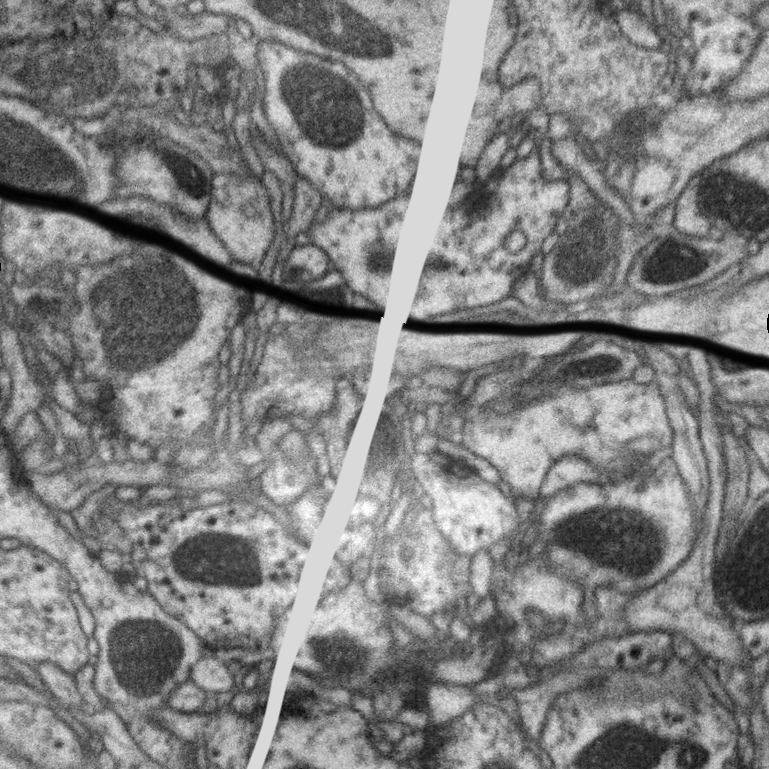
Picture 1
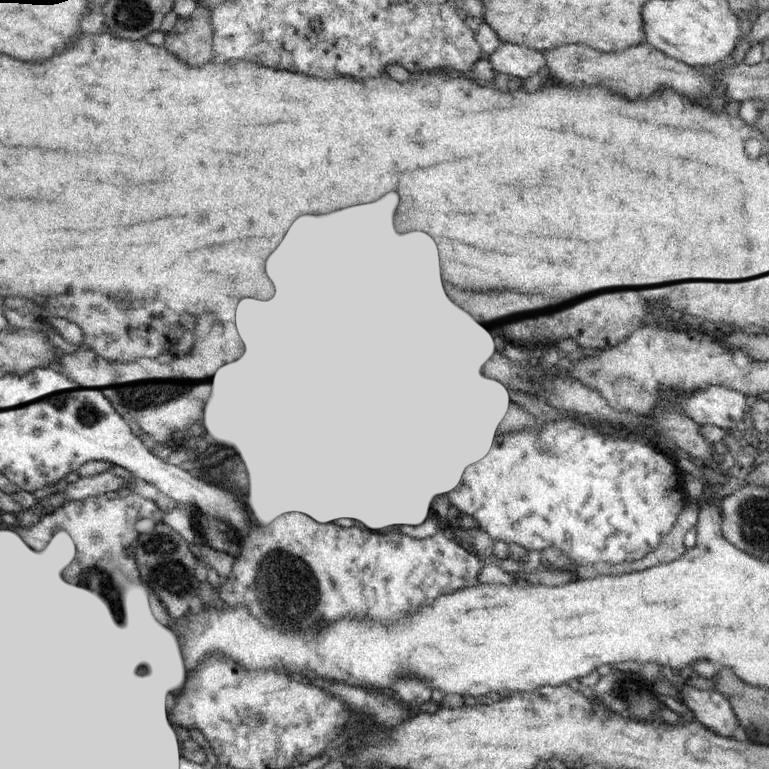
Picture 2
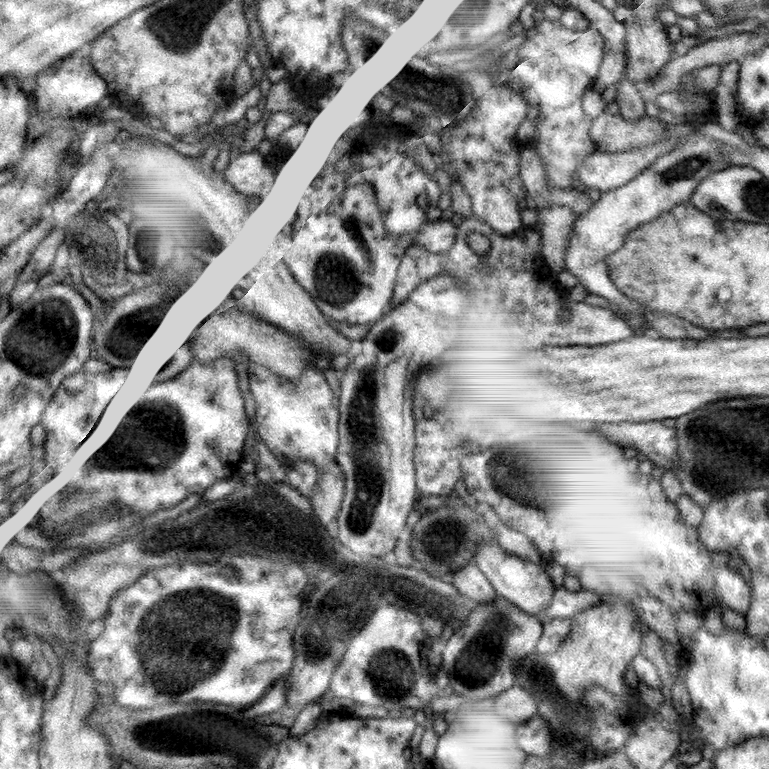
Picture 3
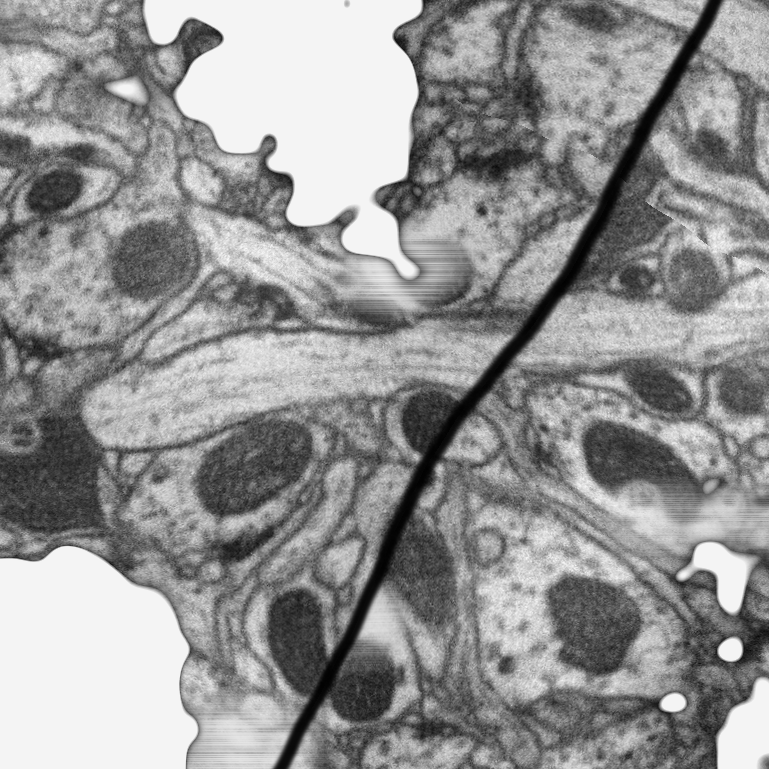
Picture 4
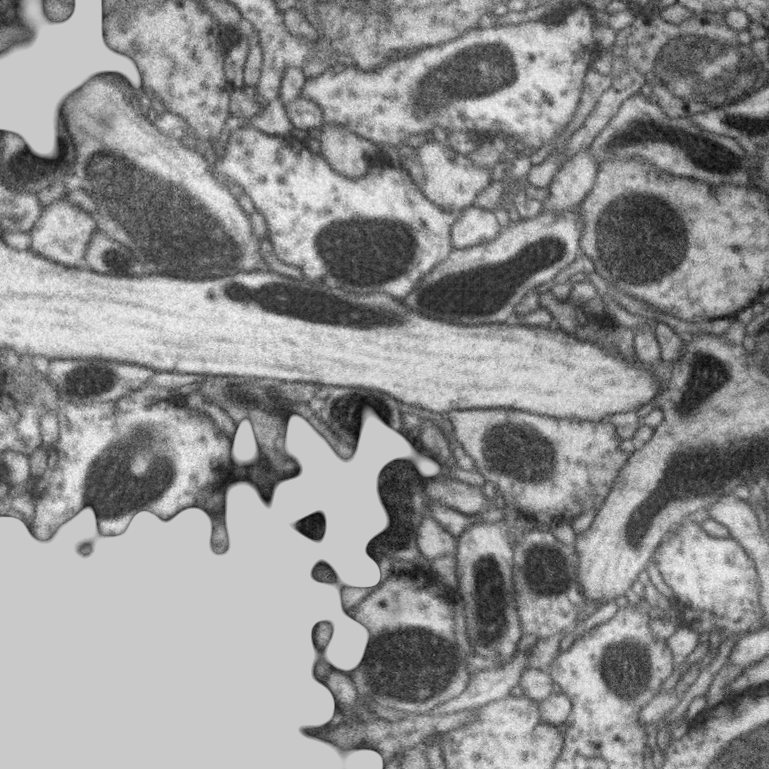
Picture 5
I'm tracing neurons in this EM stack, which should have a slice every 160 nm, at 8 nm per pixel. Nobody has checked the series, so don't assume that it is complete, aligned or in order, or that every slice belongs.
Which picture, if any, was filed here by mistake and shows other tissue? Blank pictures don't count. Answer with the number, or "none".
2

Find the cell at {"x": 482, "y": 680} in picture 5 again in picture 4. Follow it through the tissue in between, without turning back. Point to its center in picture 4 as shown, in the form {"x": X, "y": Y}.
{"x": 250, "y": 672}

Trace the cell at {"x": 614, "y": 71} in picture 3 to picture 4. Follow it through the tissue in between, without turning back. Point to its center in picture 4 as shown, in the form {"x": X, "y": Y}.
{"x": 172, "y": 59}

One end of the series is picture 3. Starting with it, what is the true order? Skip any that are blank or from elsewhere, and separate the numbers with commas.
3, 4, 5, 1

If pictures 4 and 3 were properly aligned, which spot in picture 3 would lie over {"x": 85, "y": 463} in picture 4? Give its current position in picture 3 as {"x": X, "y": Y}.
{"x": 683, "y": 425}

